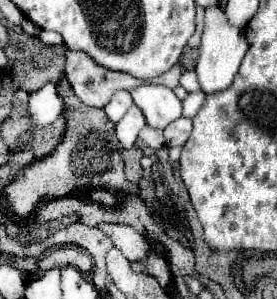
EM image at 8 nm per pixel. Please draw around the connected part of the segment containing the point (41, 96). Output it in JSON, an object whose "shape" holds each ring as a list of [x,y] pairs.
{"shape":[[[47,83],[37,93],[31,93],[29,97],[29,119],[39,125],[51,125],[59,115],[63,113],[63,101],[57,95],[57,85]]]}

